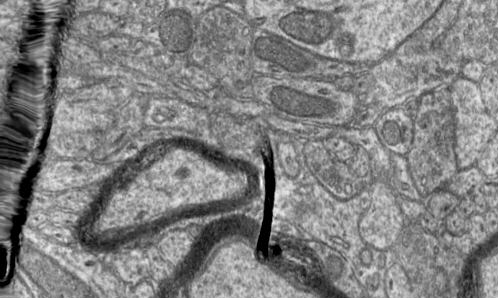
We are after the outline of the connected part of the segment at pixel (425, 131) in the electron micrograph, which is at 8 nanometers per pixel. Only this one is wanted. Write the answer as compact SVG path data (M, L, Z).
M448 87L422 95L416 116L413 118L413 141L406 155L410 175L424 201L444 186L458 172L455 146L455 123Z

